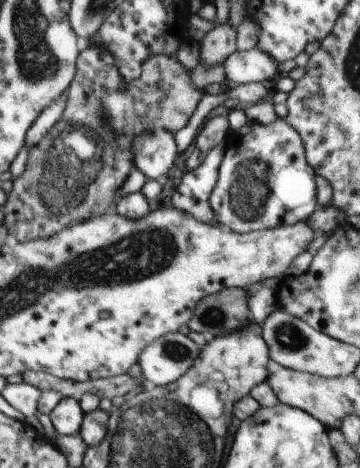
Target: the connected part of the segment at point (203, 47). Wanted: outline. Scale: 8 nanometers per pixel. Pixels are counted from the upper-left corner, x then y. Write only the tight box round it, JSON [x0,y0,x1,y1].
[200,21,237,67]

